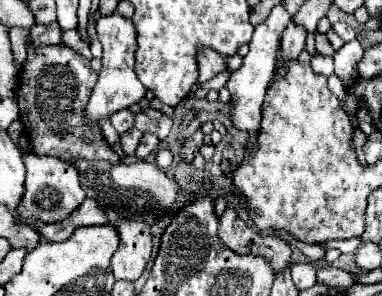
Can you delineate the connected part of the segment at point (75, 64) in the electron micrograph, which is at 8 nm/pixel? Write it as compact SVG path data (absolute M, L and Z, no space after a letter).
M64 44L54 46L28 46L28 58L22 64L20 82L16 100L20 106L20 122L24 124L24 132L34 144L34 152L42 156L56 156L60 160L72 160L72 158L92 158L92 160L108 160L112 164L120 162L120 156L108 146L108 142L102 138L102 134L88 134L88 130L80 128L80 116L84 114L84 106L90 98L92 86L96 84L98 74L90 68L90 62Z

